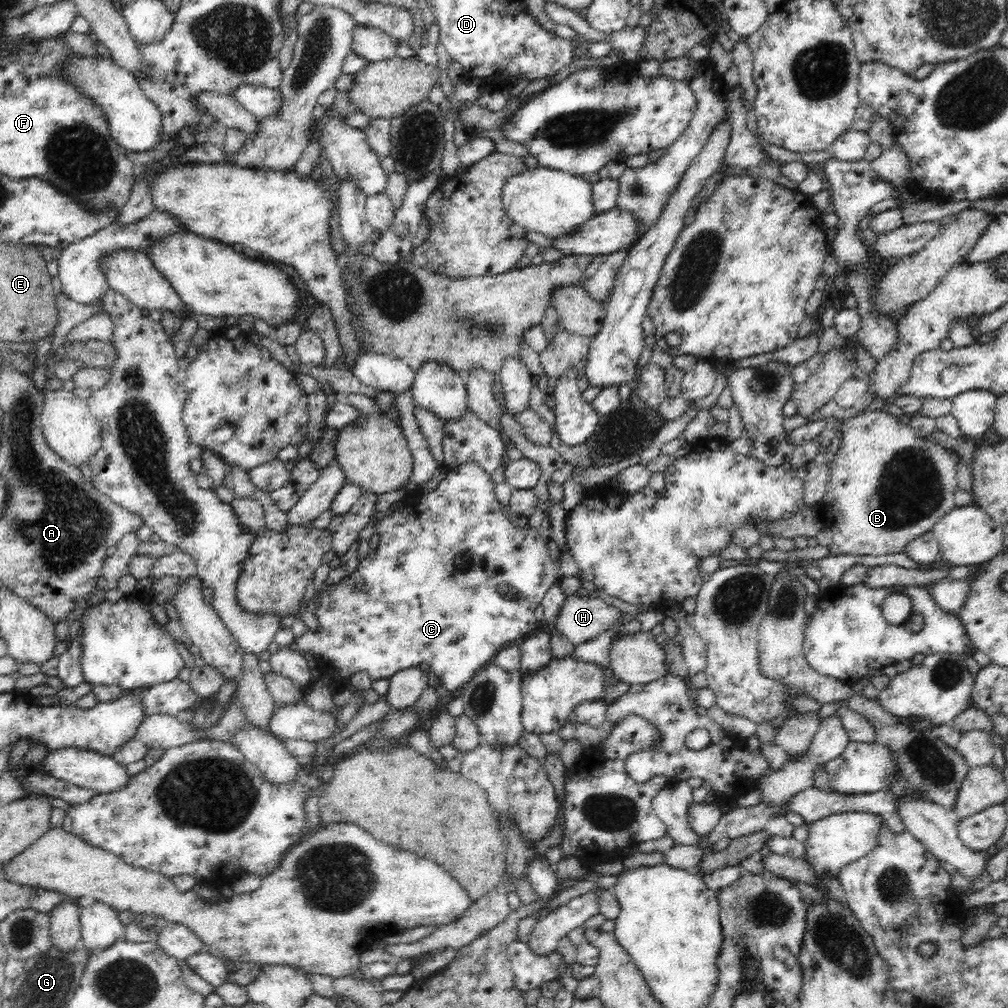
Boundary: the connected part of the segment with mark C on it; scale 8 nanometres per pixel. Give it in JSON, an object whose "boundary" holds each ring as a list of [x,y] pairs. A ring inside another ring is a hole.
{"boundary":[[[468,461],[463,465],[449,468],[438,486],[427,493],[412,493],[403,499],[403,505],[399,511],[388,509],[383,518],[376,525],[379,536],[379,545],[372,549],[363,559],[359,560],[357,568],[342,579],[338,584],[326,585],[324,583],[320,602],[315,610],[315,617],[318,620],[319,629],[312,631],[307,629],[302,636],[294,638],[298,648],[314,658],[316,664],[322,664],[322,678],[328,678],[328,685],[334,689],[349,687],[350,677],[358,672],[366,672],[372,681],[390,679],[401,670],[418,667],[424,663],[433,669],[434,674],[440,679],[442,685],[450,692],[458,692],[476,674],[493,661],[498,651],[505,648],[506,644],[512,644],[520,638],[528,636],[530,632],[535,633],[539,623],[534,616],[534,609],[541,604],[546,591],[556,581],[560,581],[558,567],[550,559],[546,541],[540,536],[538,529],[530,527],[519,527],[516,521],[500,511],[502,503],[494,497],[494,486],[496,481],[488,474],[480,463]],[[508,584],[516,590],[516,598],[508,599],[498,592],[498,586]]]}

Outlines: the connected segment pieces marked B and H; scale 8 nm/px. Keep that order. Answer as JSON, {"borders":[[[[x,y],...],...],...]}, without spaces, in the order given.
{"borders":[[[[875,409],[856,412],[854,416],[846,419],[841,424],[842,443],[838,448],[833,463],[830,465],[830,476],[826,488],[826,498],[822,500],[824,510],[826,510],[825,522],[830,531],[832,531],[832,543],[828,546],[832,555],[874,555],[894,554],[902,552],[904,547],[915,538],[922,536],[925,532],[932,531],[933,526],[943,517],[956,508],[954,501],[954,492],[959,489],[956,483],[957,458],[953,456],[942,445],[937,444],[931,438],[922,438],[918,432],[912,428],[905,420],[895,417],[884,410]]],[[[567,594],[564,604],[554,619],[554,628],[574,646],[589,641],[614,625],[630,621],[615,606],[593,595]]]]}

